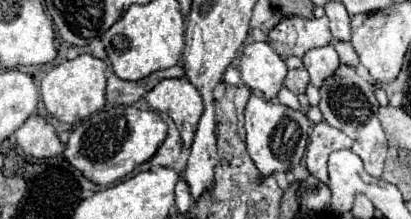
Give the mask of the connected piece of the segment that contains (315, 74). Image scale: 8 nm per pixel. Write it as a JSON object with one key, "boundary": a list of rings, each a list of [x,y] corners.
{"boundary":[[[334,46],[314,48],[302,60],[304,60],[306,70],[310,72],[310,82],[318,88],[324,84],[326,78],[334,76],[334,72],[340,66],[340,60],[338,60],[338,54],[336,54]]]}

